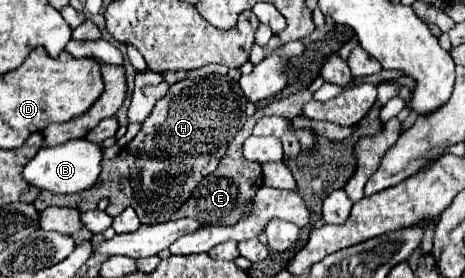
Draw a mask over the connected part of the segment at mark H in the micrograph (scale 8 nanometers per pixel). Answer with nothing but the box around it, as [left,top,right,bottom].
[34,75,246,225]

